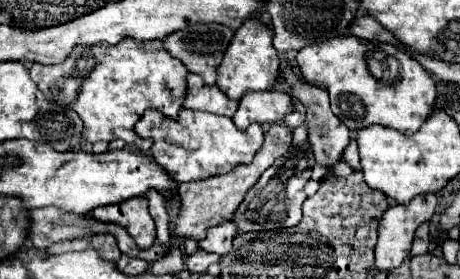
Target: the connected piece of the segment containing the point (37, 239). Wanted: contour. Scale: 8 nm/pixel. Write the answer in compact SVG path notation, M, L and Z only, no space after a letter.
M37 208L37 210L29 212L29 218L31 218L31 228L29 228L29 234L27 234L27 244L37 248L37 250L45 250L45 248L49 248L55 242L69 240L69 238L85 238L85 236L95 236L95 234L111 234L111 236L115 236L121 252L125 252L129 256L135 256L135 252L141 252L137 248L137 244L131 240L131 236L127 234L127 230L123 230L121 226L115 226L115 224L87 220L85 216L63 212L59 208Z

